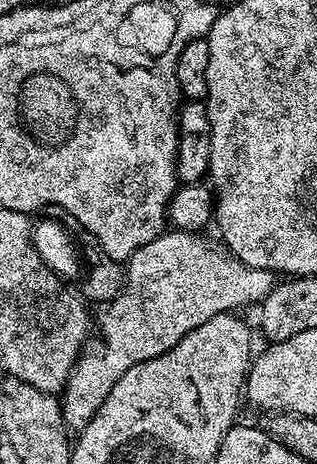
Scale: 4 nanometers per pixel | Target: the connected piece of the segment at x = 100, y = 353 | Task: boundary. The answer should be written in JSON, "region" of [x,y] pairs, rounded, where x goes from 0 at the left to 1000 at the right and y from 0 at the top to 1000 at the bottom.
{"region":[[[549,491],[476,515],[476,524],[438,532],[407,554],[388,580],[394,612],[382,616],[379,631],[322,664],[331,668],[309,683],[303,677],[300,700],[303,707],[306,700],[319,707],[319,735],[297,733],[246,769],[240,782],[230,784],[230,797],[218,804],[218,823],[189,849],[192,892],[221,927],[265,925],[274,909],[300,894],[300,886],[312,886],[325,860],[338,860],[350,834],[375,825],[382,810],[416,787],[435,787],[464,774],[489,774],[539,756],[539,748],[552,748],[552,739],[565,739],[577,722],[615,713],[628,696],[653,696],[666,679],[760,670],[770,657],[808,659],[861,625],[864,588],[839,580],[779,575],[754,556],[735,552],[707,526],[681,517],[678,522],[656,519],[653,513],[634,509],[647,506]]]}

